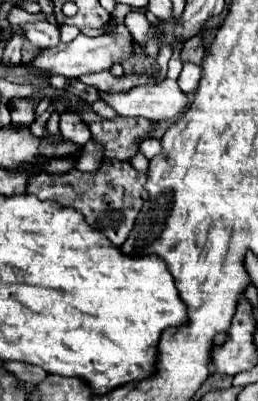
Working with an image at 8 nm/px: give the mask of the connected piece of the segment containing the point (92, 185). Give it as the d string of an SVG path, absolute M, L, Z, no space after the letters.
M107 161L95 173L79 173L75 169L59 177L41 173L37 179L33 177L29 181L27 193L37 195L39 199L53 199L63 207L71 207L83 213L89 227L101 231L115 247L121 247L129 231L133 229L141 205L147 201L147 191L143 185L145 185L145 175L135 171L131 163Z

